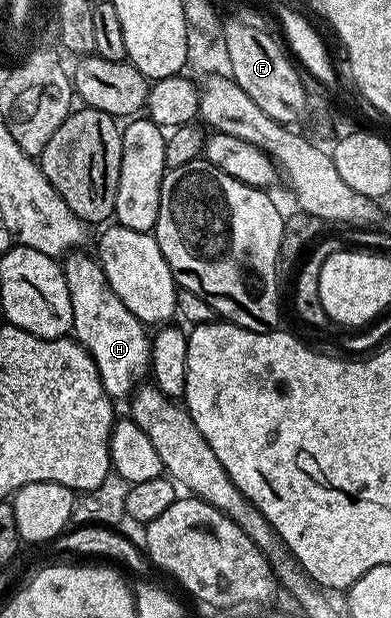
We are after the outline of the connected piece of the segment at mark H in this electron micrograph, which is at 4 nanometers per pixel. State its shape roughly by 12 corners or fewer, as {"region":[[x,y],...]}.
{"region":[[93,253],[61,263],[72,334],[111,399],[150,370],[151,335]]}

